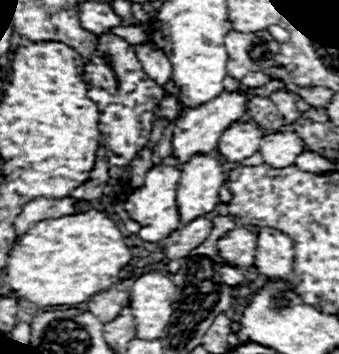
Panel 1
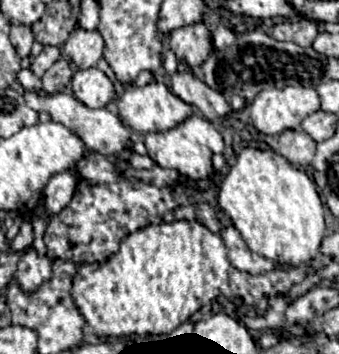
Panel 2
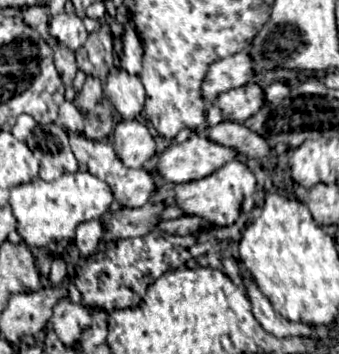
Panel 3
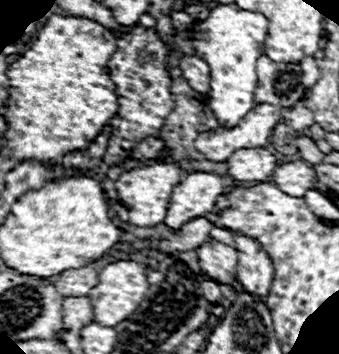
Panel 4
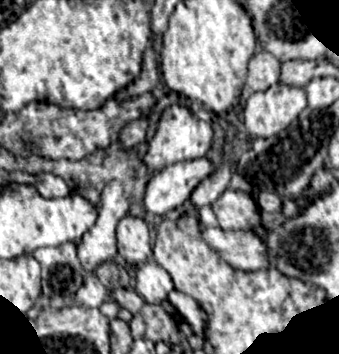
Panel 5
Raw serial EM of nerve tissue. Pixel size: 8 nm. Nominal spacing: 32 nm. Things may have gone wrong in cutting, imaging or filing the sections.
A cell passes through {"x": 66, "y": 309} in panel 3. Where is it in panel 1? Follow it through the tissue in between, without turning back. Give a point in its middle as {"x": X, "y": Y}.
{"x": 95, "y": 17}

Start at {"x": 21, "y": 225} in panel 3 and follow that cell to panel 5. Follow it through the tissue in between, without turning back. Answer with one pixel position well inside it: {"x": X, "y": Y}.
{"x": 24, "y": 218}

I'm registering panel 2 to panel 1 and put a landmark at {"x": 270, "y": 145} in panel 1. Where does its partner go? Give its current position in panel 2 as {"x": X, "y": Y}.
{"x": 85, "y": 59}

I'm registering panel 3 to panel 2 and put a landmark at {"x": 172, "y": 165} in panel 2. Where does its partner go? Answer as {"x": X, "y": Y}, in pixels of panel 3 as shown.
{"x": 200, "y": 212}

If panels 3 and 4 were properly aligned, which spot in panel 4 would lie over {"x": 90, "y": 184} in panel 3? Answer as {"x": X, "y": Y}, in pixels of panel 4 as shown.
{"x": 239, "y": 105}

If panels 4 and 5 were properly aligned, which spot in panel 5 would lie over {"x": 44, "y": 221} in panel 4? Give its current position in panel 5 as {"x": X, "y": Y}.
{"x": 193, "y": 36}

